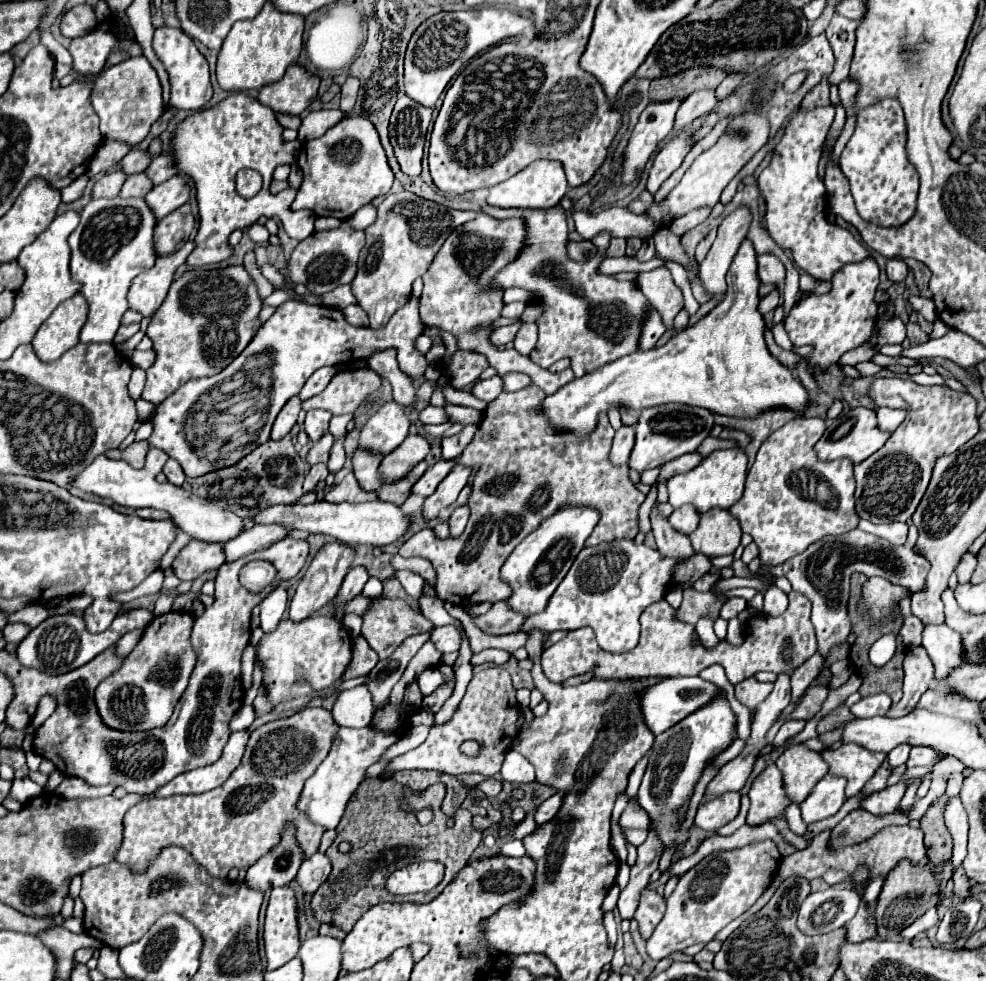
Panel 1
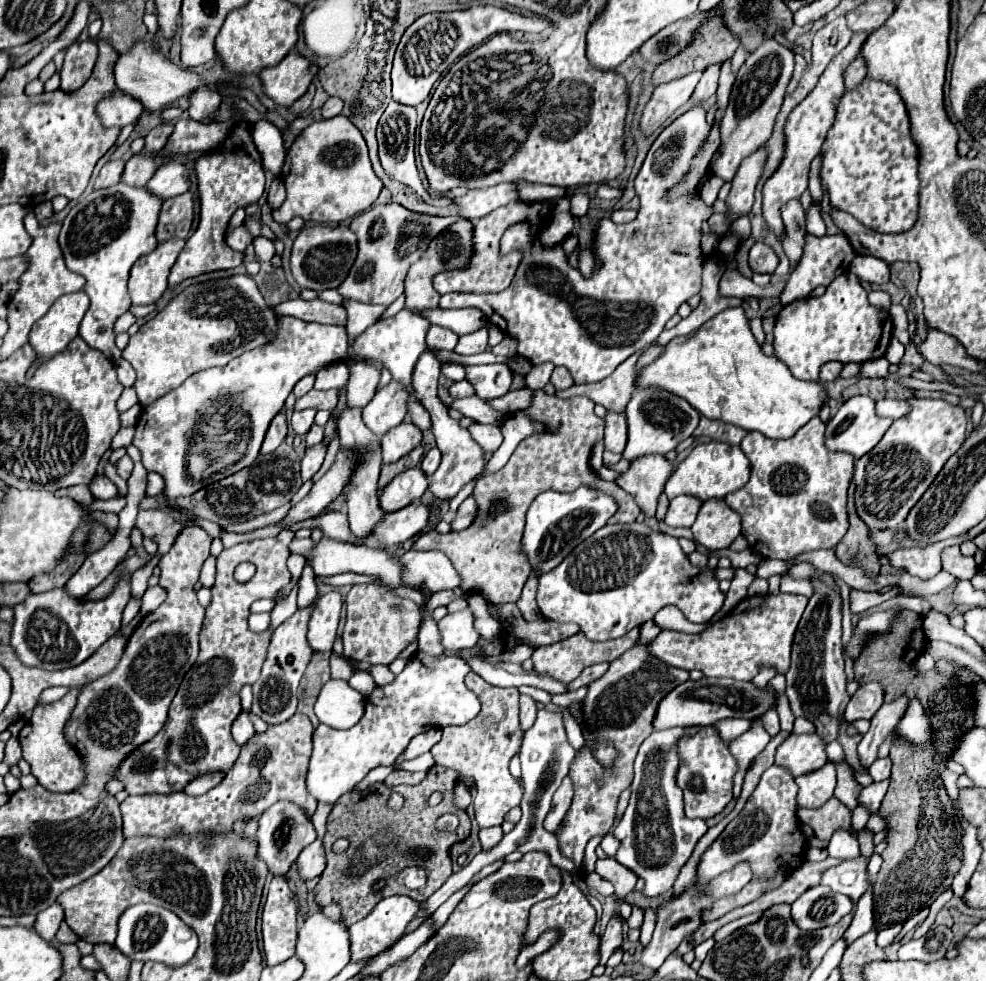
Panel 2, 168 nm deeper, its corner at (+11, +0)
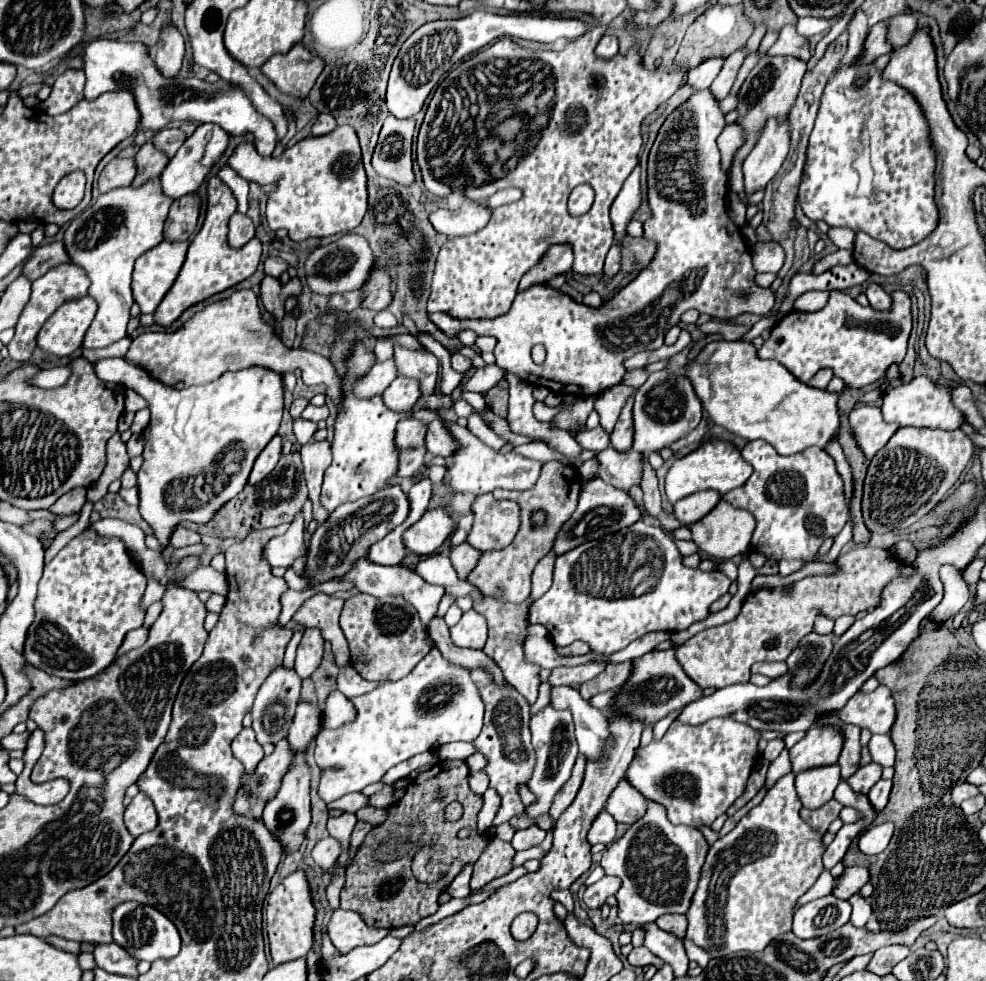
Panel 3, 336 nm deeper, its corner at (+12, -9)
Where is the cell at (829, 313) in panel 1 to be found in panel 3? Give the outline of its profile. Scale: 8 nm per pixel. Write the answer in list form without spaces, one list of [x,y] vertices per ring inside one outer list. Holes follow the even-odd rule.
[[[832,291],[824,309],[816,313],[792,311],[786,315],[772,329],[756,355],[782,363],[802,383],[808,383],[820,369],[830,367],[834,377],[840,377],[848,389],[860,389],[882,379],[892,363],[900,365],[906,357],[912,331],[910,305],[910,295],[906,291],[896,291],[896,305],[886,311],[862,307],[850,295]]]

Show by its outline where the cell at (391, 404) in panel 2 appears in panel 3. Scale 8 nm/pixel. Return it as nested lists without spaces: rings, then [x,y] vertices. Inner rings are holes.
[[[396,377],[390,387],[382,393],[384,403],[388,409],[396,413],[404,413],[406,409],[412,409],[412,405],[420,397],[420,381],[412,377]]]

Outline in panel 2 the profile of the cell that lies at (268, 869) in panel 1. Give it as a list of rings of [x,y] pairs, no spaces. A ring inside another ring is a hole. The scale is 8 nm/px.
[[[281,802],[281,804],[273,804],[269,810],[265,810],[265,814],[259,818],[259,830],[257,830],[257,858],[261,862],[267,864],[269,872],[273,876],[283,876],[287,874],[287,870],[293,866],[293,862],[297,860],[299,852],[309,846],[315,840],[315,828],[311,824],[311,820],[305,816],[305,812],[301,812],[301,808],[297,808],[295,804],[289,802]]]

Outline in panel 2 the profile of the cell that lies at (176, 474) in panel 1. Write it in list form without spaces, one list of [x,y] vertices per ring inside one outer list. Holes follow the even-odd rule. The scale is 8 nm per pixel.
[[[149,472],[149,476],[147,476],[147,494],[149,494],[149,496],[157,496],[157,494],[161,494],[163,490],[165,490],[165,480],[163,480],[163,476],[157,474],[157,472]]]

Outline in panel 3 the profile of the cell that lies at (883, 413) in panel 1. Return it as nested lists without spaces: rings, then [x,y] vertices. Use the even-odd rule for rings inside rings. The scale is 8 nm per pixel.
[[[914,377],[910,383],[902,383],[882,397],[882,415],[888,423],[898,423],[902,427],[930,427],[930,429],[944,429],[944,431],[956,431],[962,427],[964,417],[952,403],[952,389],[950,385],[938,385],[930,381],[928,377]]]

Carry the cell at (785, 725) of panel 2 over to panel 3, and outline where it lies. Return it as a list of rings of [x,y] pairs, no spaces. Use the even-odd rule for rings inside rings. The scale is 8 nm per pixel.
[[[784,748],[784,751],[780,753],[780,757],[778,757],[778,759],[774,759],[774,761],[770,763],[770,767],[768,767],[766,783],[764,783],[766,791],[768,791],[768,789],[772,789],[772,787],[774,787],[774,783],[776,783],[780,777],[784,777],[786,773],[790,773],[790,771],[792,771],[792,763],[790,763],[788,751]]]

